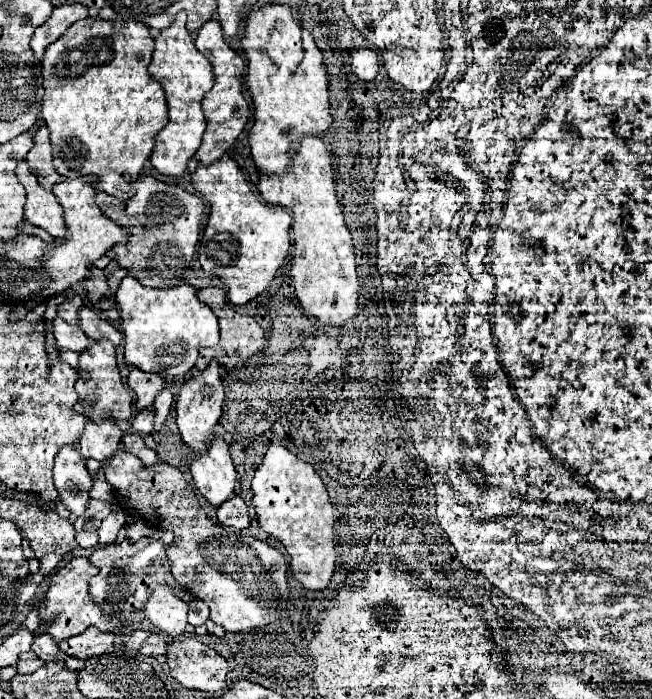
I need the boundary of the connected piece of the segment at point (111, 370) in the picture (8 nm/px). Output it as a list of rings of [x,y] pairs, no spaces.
[[[109,340],[93,342],[85,352],[79,354],[77,374],[79,374],[77,384],[75,384],[77,394],[79,394],[77,412],[83,412],[83,416],[95,422],[101,422],[105,418],[129,422],[135,416],[135,400],[131,392],[127,390],[127,386],[121,382],[121,374],[115,362],[115,346],[109,344]]]

